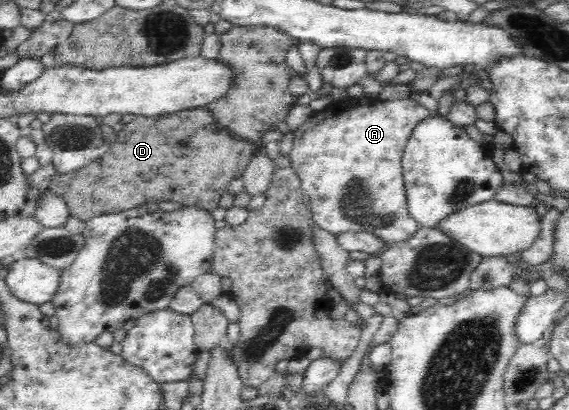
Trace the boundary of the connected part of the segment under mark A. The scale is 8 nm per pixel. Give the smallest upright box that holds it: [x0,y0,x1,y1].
[289,96,431,245]

